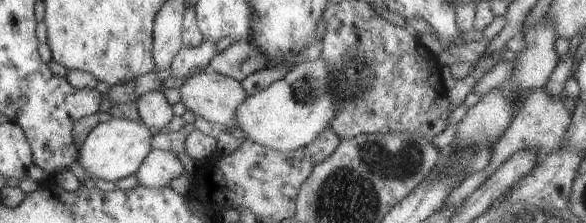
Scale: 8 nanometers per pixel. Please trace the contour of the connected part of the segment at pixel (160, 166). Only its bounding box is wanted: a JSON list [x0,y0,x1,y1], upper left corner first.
[135,149,186,189]

